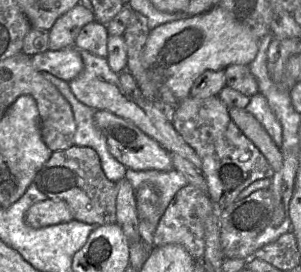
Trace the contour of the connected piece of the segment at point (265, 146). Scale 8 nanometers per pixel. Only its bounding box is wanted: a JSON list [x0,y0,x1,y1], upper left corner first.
[229,108,283,171]

